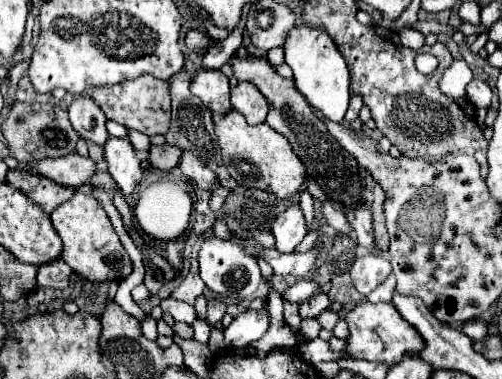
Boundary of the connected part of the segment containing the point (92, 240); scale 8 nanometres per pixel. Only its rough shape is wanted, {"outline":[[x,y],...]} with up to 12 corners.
{"outline":[[81,191],[51,213],[61,259],[87,281],[131,273],[101,203]]}

